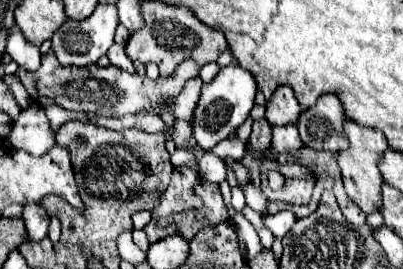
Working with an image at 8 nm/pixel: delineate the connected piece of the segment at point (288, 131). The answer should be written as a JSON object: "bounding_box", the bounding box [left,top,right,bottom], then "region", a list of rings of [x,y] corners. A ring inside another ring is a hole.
{"bounding_box":[272,126,304,154],"region":[[[274,126],[272,128],[272,144],[278,154],[298,154],[304,148],[296,126]]]}

